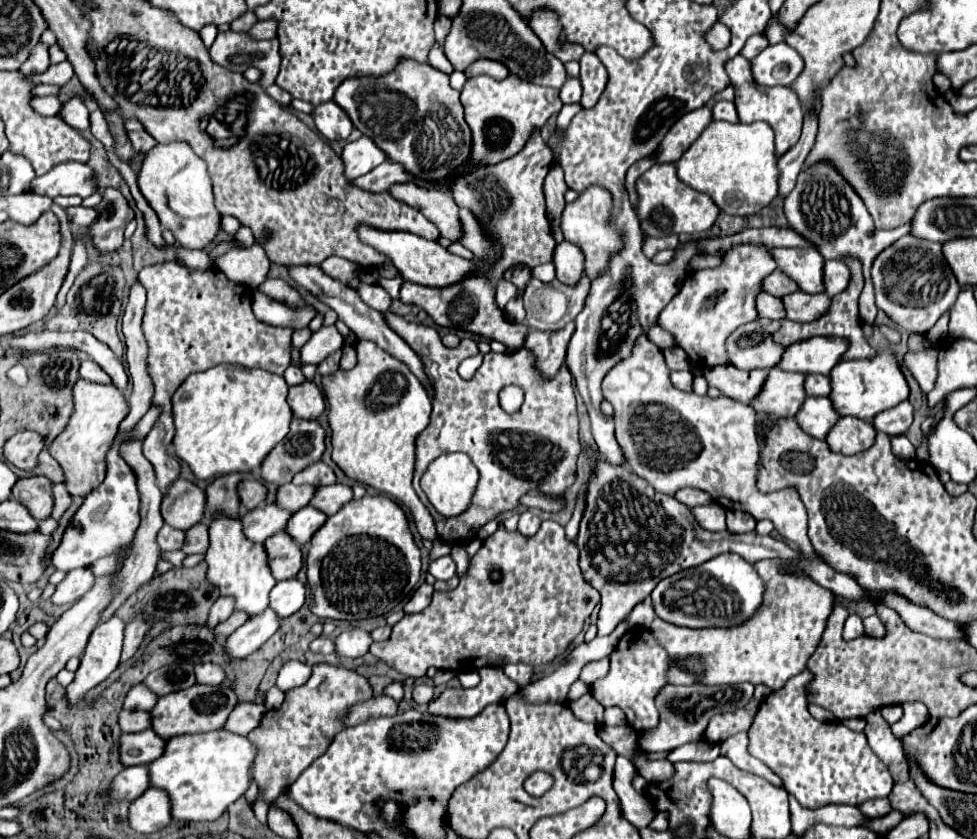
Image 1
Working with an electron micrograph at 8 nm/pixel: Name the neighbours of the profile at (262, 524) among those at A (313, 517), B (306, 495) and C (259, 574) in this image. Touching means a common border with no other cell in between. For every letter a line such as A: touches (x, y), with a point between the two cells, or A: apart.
A: touches (288, 521)
B: touches (284, 507)
C: touches (245, 534)

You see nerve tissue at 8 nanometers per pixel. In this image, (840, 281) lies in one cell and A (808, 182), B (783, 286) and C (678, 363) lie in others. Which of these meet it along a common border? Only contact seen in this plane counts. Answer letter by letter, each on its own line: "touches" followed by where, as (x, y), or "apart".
A: touches (833, 260)
B: apart
C: apart

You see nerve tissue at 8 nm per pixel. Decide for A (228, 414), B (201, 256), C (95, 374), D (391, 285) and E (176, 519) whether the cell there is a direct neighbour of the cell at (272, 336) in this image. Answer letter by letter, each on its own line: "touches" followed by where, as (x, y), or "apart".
A: touches (200, 371)
B: touches (197, 269)
C: apart
D: apart
E: touches (169, 486)

